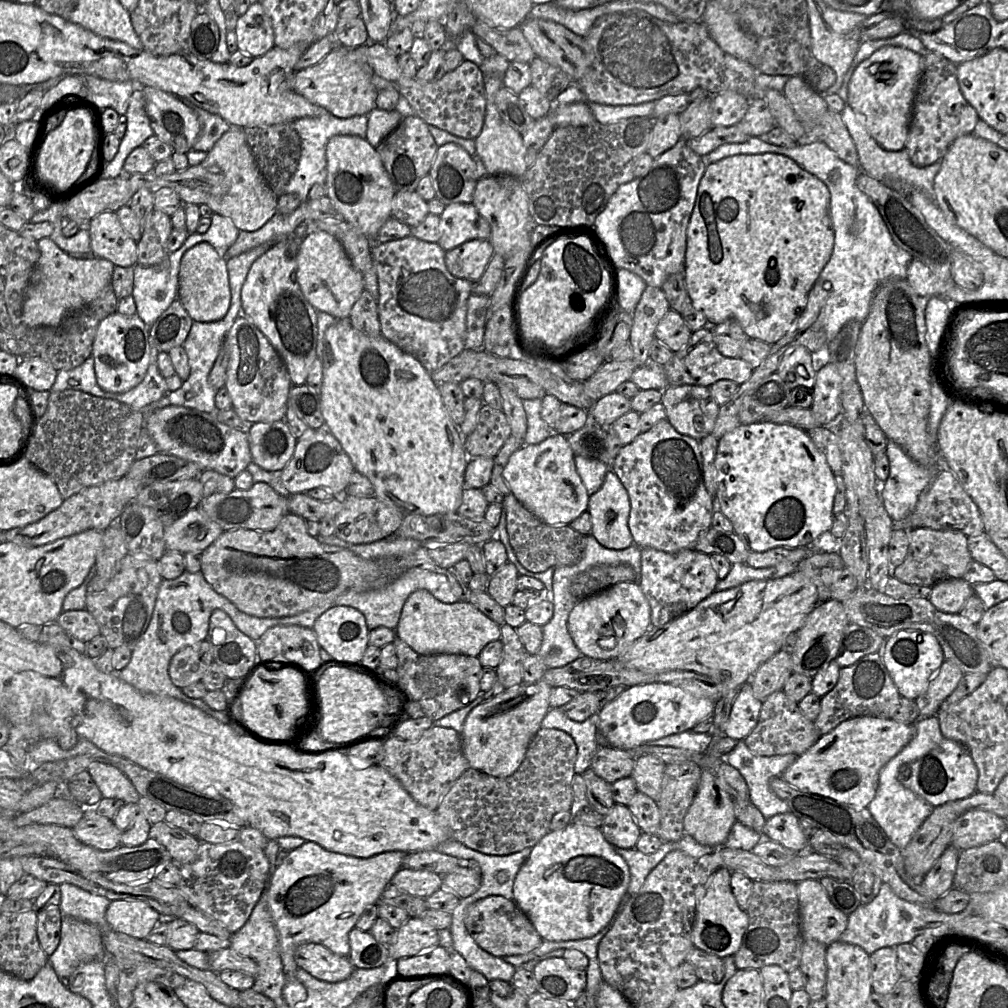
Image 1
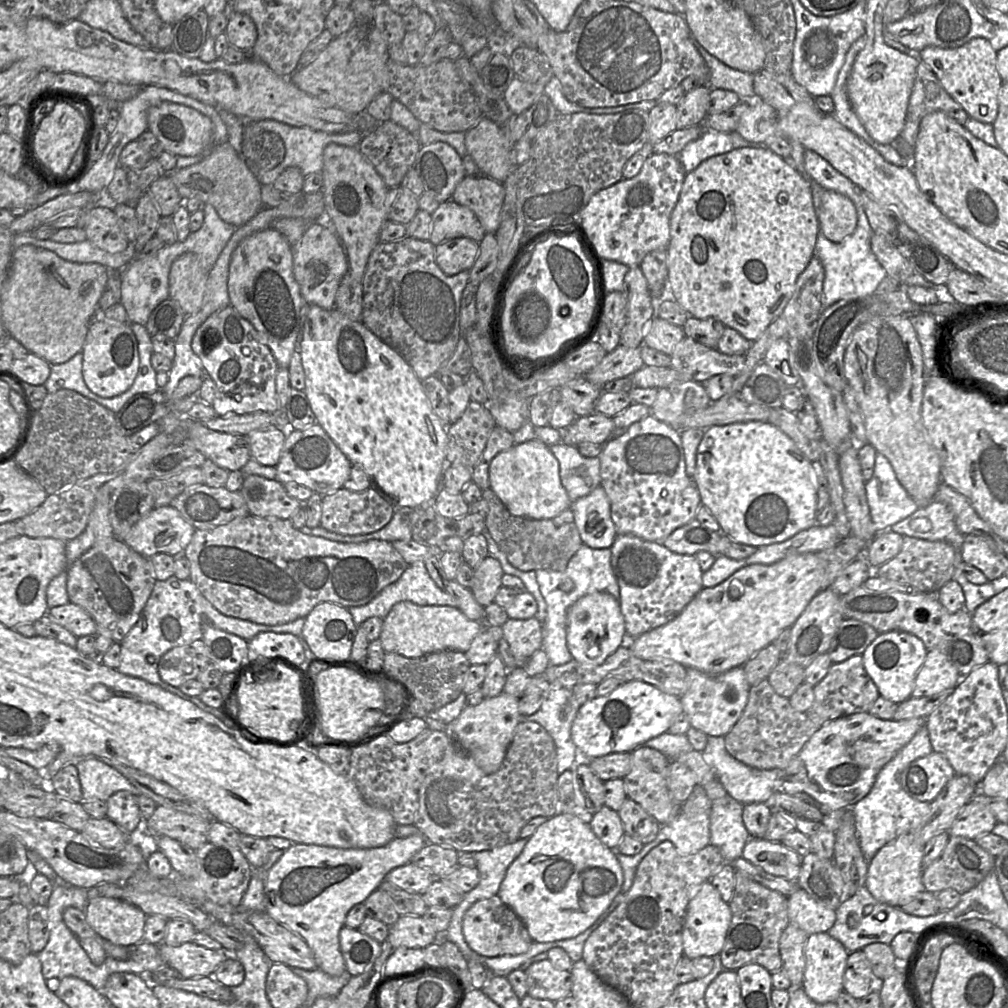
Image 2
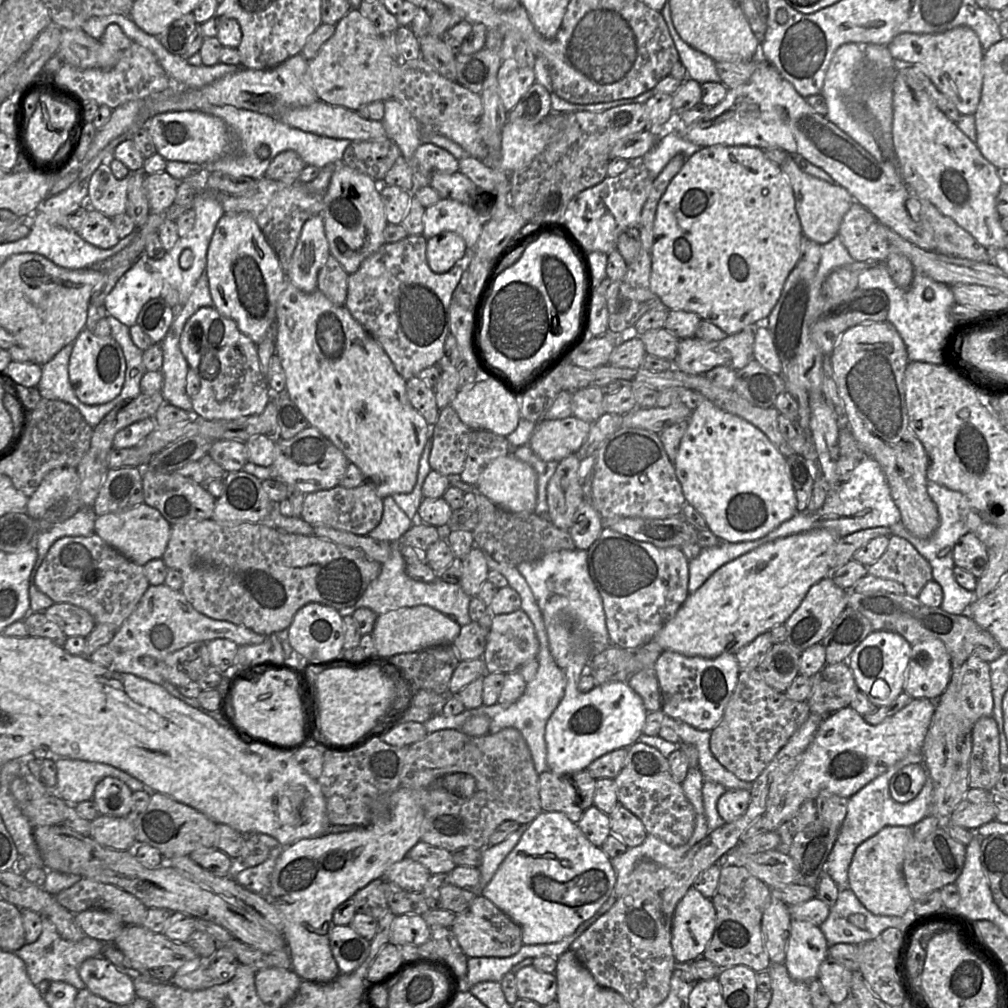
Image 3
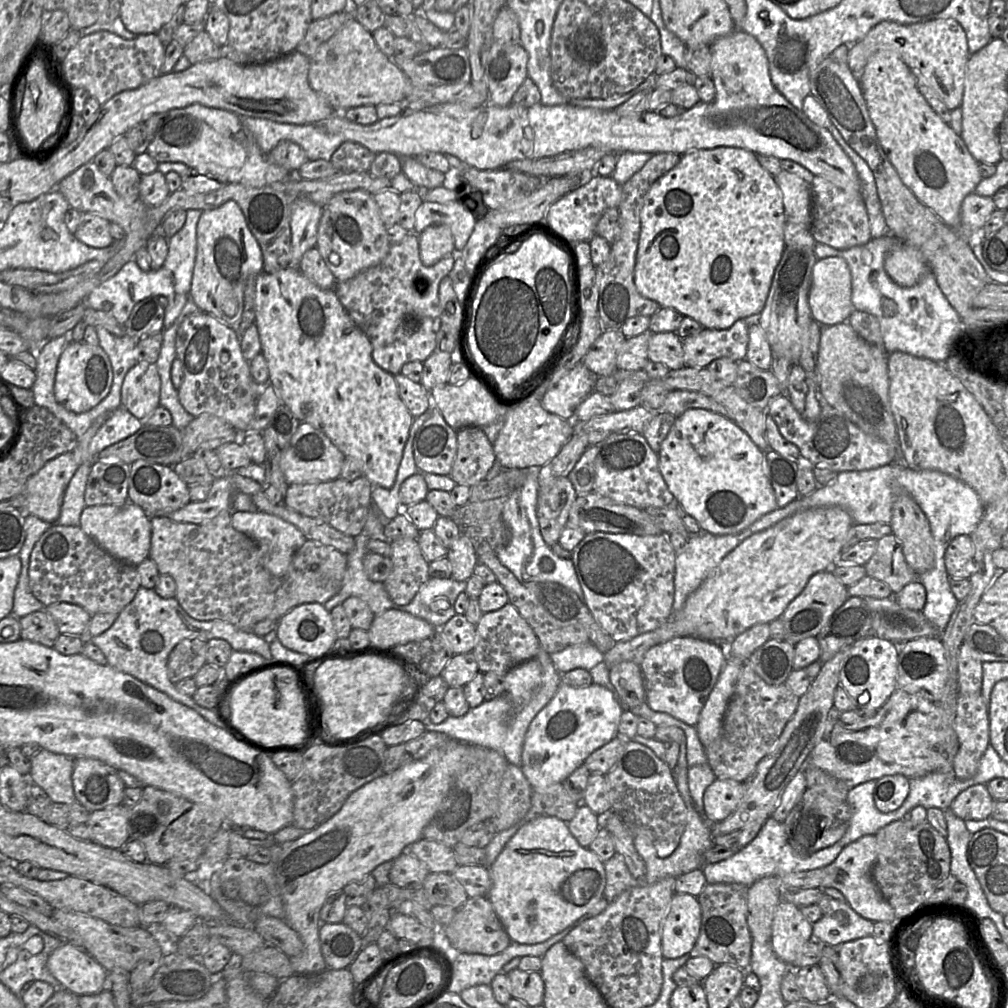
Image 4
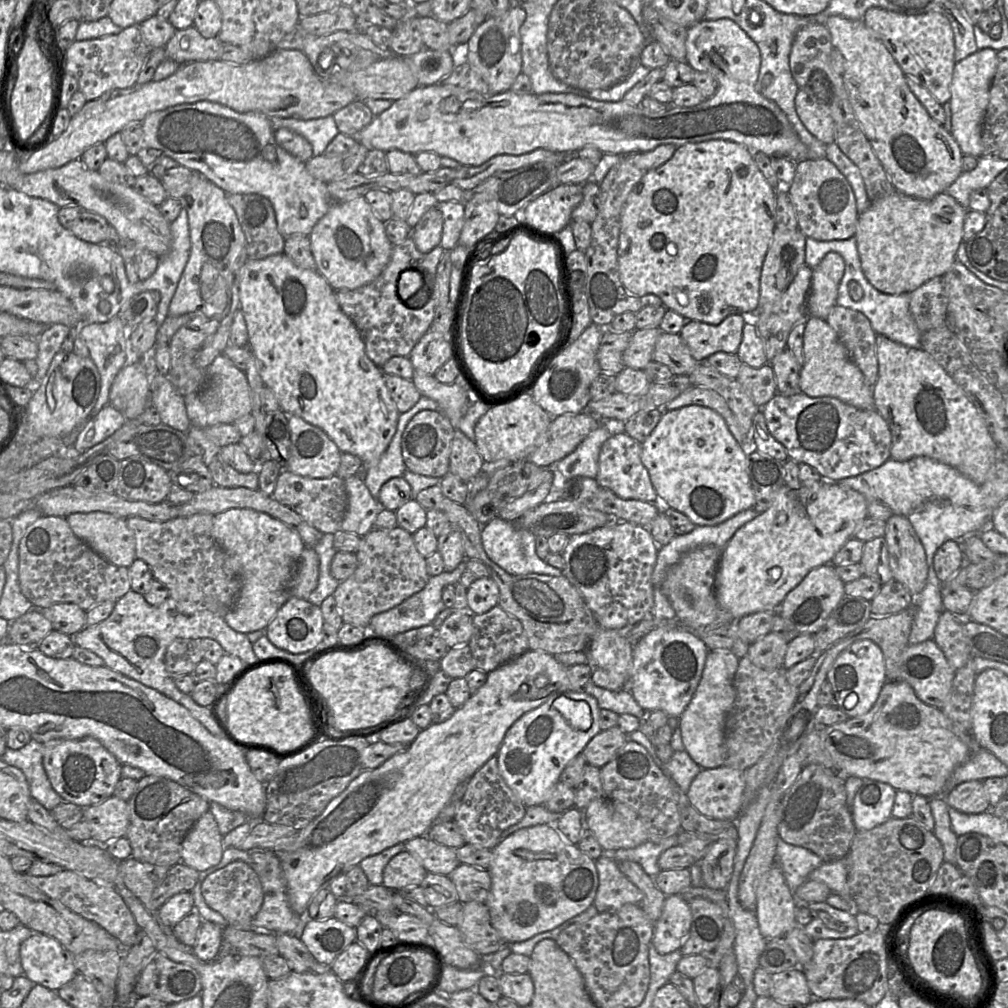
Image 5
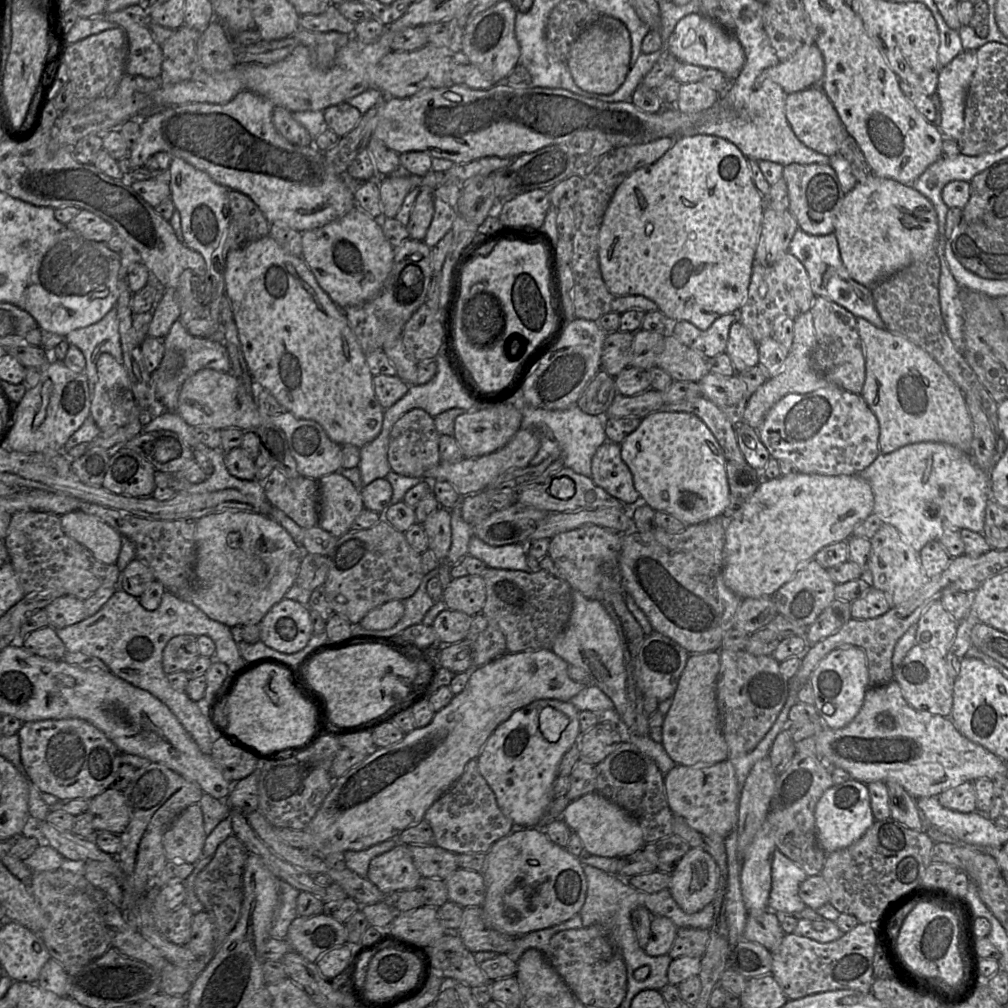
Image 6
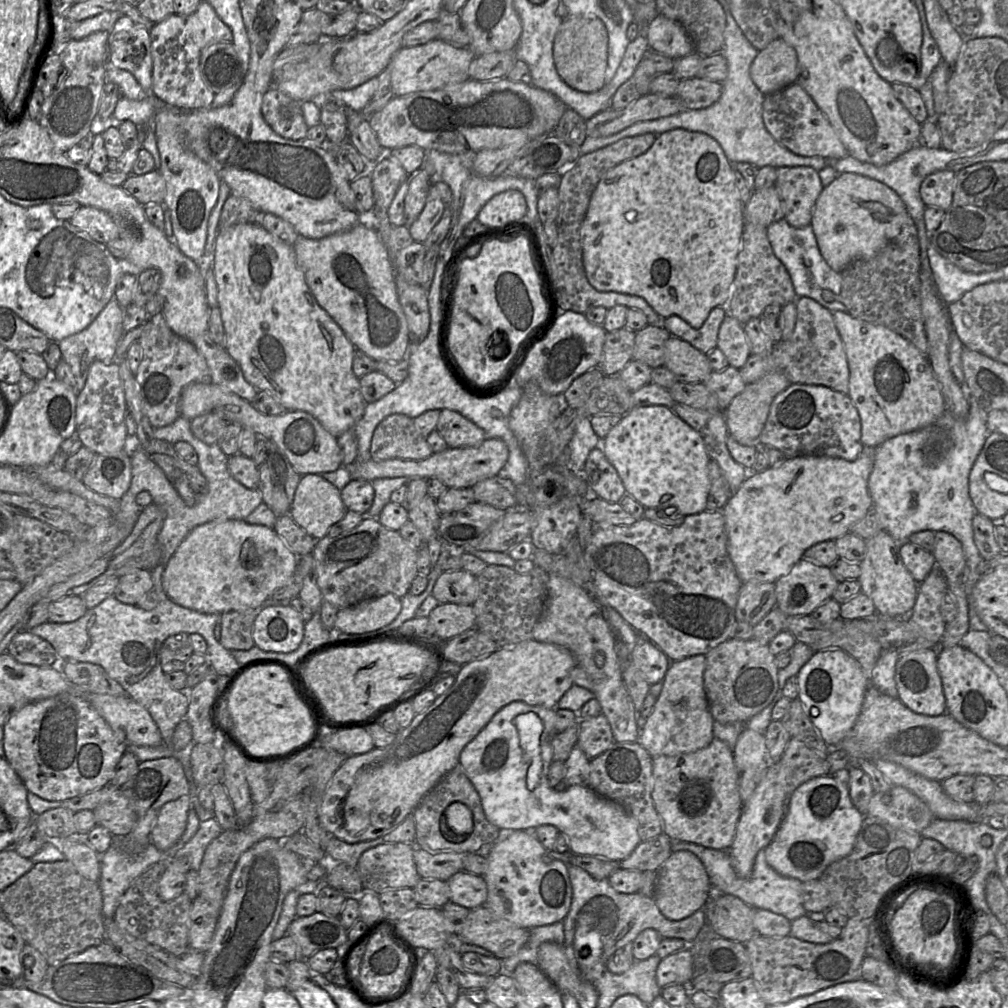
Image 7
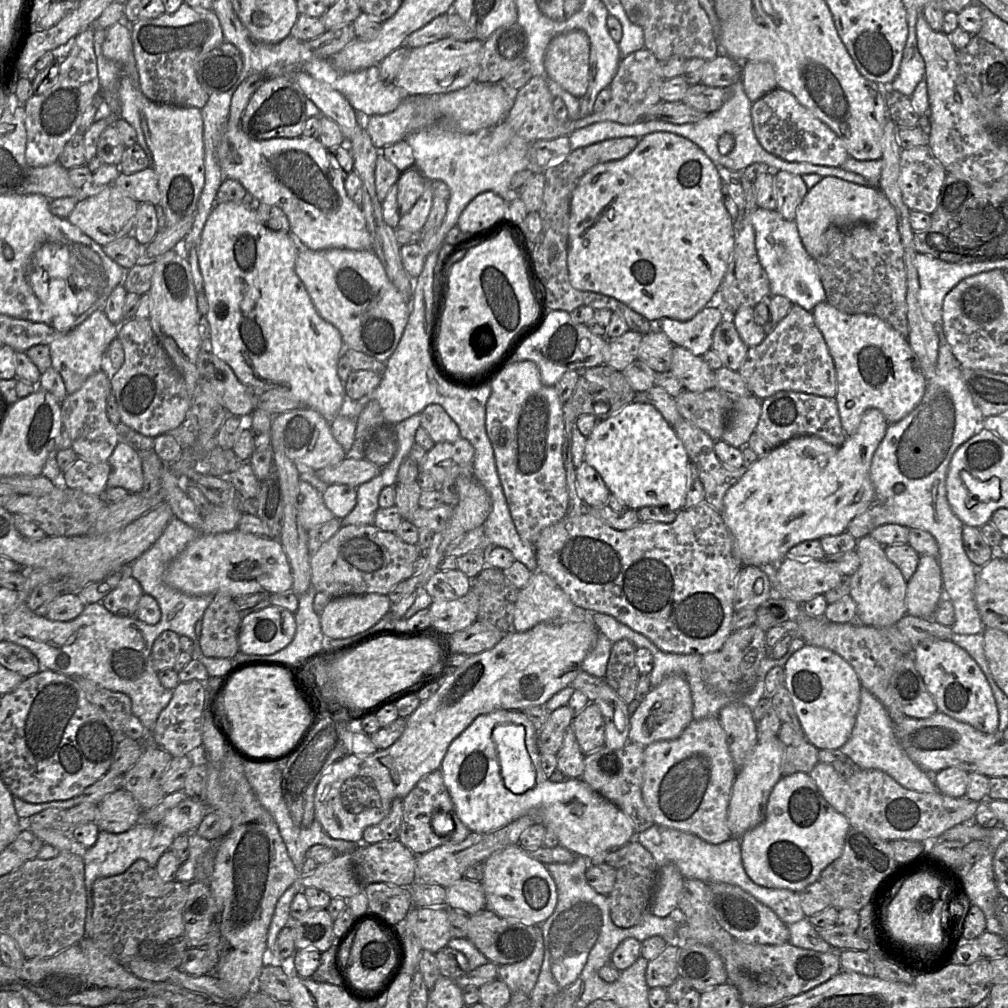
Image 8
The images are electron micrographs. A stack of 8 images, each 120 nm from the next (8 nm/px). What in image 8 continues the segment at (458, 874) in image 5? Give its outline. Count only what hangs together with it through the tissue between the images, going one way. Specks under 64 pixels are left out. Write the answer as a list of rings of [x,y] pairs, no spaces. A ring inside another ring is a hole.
[[[462,877],[446,890],[447,906],[450,909],[455,909],[468,916],[486,909],[486,897],[481,882]]]

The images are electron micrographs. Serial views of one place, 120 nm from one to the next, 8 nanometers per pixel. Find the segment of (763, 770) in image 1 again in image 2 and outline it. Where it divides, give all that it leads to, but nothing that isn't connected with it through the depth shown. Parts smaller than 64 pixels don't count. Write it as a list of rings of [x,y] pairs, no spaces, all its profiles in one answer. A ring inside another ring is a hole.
[[[708,736],[707,745],[702,754],[705,761],[715,771],[718,781],[728,795],[742,805],[765,804],[776,791],[780,792],[780,769],[758,770],[739,762],[727,752],[724,737]]]

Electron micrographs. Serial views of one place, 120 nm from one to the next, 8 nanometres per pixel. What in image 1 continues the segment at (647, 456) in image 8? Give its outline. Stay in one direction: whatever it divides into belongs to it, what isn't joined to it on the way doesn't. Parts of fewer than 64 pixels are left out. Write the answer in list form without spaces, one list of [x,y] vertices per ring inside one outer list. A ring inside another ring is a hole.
[[[758,422],[737,426],[734,430],[718,439],[718,446],[714,459],[713,481],[715,483],[715,493],[712,495],[714,512],[721,512],[731,521],[733,533],[744,542],[750,551],[765,552],[776,547],[810,547],[821,534],[830,531],[834,518],[834,499],[837,493],[835,474],[828,465],[825,456],[816,448],[806,431],[799,427],[774,422]]]

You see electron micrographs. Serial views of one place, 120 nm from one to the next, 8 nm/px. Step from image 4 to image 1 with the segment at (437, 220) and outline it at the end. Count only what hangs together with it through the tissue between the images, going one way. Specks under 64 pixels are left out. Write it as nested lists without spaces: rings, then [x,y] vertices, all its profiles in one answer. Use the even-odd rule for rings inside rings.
[[[471,203],[446,205],[440,221],[440,239],[437,244],[444,250],[451,250],[470,240],[489,240],[489,223]]]

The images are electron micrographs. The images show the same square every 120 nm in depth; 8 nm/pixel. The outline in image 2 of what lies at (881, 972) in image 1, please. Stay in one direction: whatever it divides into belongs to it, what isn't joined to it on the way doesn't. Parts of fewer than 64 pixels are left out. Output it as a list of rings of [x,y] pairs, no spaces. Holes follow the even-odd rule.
[[[862,950],[849,953],[843,976],[843,991],[861,999],[871,992],[879,992],[883,979],[876,978]]]

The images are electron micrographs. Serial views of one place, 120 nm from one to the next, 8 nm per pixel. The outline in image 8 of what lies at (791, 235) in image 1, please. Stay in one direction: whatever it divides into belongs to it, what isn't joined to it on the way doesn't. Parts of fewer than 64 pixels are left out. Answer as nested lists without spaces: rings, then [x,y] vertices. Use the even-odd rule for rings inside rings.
[[[654,132],[641,137],[634,150],[625,157],[597,164],[589,169],[572,193],[567,248],[570,284],[577,290],[614,298],[651,322],[658,322],[666,317],[679,321],[692,319],[707,306],[719,289],[734,247],[733,218],[724,205],[723,197],[723,185],[715,164],[692,141],[669,132]]]

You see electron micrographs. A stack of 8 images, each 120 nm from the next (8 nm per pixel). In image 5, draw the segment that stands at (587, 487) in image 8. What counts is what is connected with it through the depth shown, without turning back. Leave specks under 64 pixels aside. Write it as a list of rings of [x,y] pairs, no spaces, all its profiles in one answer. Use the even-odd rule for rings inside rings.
[[[615,431],[602,445],[595,479],[602,487],[608,488],[622,499],[654,504],[660,512],[665,512],[670,508],[658,498],[649,473],[641,461],[641,443],[623,431]]]

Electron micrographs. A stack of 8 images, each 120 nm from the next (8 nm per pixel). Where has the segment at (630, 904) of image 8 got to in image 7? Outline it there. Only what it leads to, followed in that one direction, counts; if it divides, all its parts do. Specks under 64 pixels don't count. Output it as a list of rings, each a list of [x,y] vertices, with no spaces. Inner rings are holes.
[[[663,833],[651,840],[641,841],[627,858],[619,862],[619,868],[658,875],[659,869],[673,853],[672,841]]]

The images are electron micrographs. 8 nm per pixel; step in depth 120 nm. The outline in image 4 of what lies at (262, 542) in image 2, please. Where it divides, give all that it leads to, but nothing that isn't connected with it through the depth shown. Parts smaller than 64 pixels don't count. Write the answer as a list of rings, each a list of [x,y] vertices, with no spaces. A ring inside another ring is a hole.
[[[221,513],[200,524],[176,522],[168,517],[150,518],[152,530],[149,558],[156,563],[160,574],[173,577],[176,583],[175,599],[190,617],[200,621],[221,619],[245,632],[252,632],[260,621],[279,621],[298,605],[324,604],[338,594],[347,568],[346,554],[318,541],[306,540],[295,553],[287,573],[283,577],[273,576],[263,564],[262,550],[258,544],[234,529],[230,515]]]

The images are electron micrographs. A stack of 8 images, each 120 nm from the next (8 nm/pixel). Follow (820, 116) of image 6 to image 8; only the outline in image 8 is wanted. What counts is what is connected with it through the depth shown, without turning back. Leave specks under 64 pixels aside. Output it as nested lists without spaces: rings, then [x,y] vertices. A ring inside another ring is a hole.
[[[775,88],[752,103],[751,118],[755,136],[769,153],[788,162],[841,167],[849,154],[841,139],[817,119],[789,92]]]

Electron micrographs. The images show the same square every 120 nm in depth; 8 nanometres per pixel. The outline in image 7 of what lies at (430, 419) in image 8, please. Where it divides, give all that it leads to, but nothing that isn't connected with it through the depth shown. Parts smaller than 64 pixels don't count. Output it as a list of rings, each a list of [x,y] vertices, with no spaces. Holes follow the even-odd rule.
[[[440,411],[436,431],[450,448],[473,447],[487,439],[484,431],[460,413]]]

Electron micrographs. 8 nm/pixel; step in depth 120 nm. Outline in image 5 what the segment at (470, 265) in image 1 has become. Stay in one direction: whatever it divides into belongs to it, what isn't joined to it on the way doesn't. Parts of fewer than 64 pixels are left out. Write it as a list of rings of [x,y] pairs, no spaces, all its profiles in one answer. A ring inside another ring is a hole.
[[[430,208],[412,228],[411,239],[423,254],[440,245],[443,217],[437,208]]]

